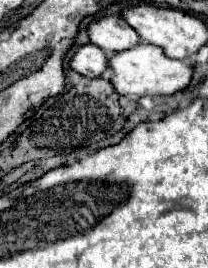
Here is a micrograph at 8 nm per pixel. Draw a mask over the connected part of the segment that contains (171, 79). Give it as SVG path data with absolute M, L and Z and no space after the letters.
M139 43L137 47L131 47L129 51L119 51L109 57L109 69L113 71L111 83L117 93L135 97L135 95L173 95L175 91L181 91L189 85L191 79L191 65L185 61L169 59L159 47Z

